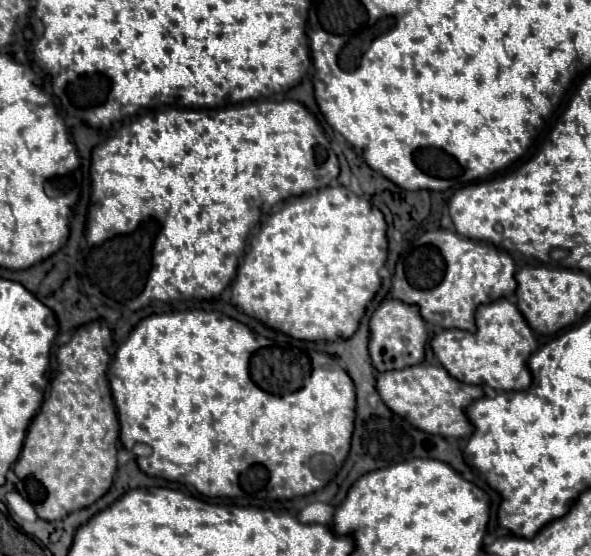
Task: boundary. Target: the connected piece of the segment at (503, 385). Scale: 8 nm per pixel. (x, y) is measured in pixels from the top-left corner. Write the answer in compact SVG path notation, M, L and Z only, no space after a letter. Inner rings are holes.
M506 298L490 304L480 304L476 314L476 332L464 332L458 328L442 330L432 340L434 354L442 366L460 382L488 384L494 390L526 390L532 384L528 358L536 350L536 338L516 304Z

